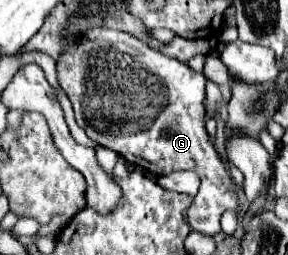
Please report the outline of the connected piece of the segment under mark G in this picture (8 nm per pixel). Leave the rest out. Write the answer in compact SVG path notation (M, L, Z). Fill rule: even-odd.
M95 28L63 50L63 60L57 62L57 78L73 104L77 124L99 146L115 150L129 164L133 160L135 166L141 166L155 176L163 176L173 170L193 170L201 178L201 188L189 206L189 226L207 236L219 234L219 218L225 210L237 208L237 192L229 170L213 148L203 124L205 76L201 72L193 72L187 64L149 48L149 44L139 42L129 34Z

